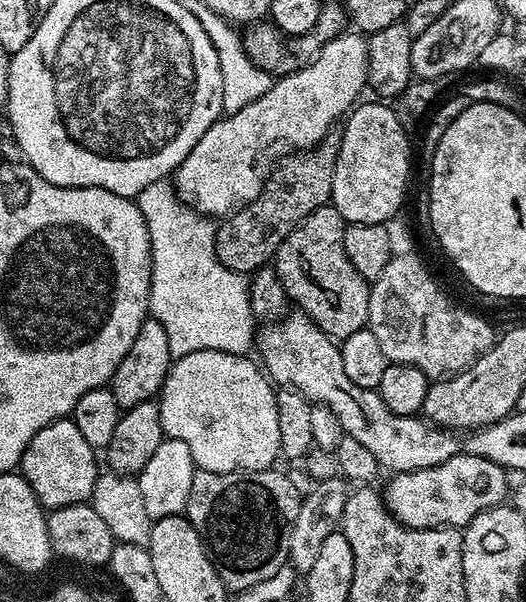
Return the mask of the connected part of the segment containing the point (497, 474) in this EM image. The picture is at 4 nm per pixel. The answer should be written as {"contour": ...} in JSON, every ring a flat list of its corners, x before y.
{"contour":[[458,452,438,466,409,470,406,474,393,474,383,489,383,499,389,515,404,526,416,530,440,526,464,528,475,515,506,501,505,474,506,467,483,456]]}

